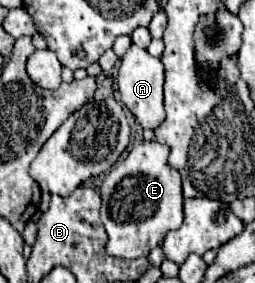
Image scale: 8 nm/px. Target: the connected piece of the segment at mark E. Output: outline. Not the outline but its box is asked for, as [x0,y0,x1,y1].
[101,141,183,259]

